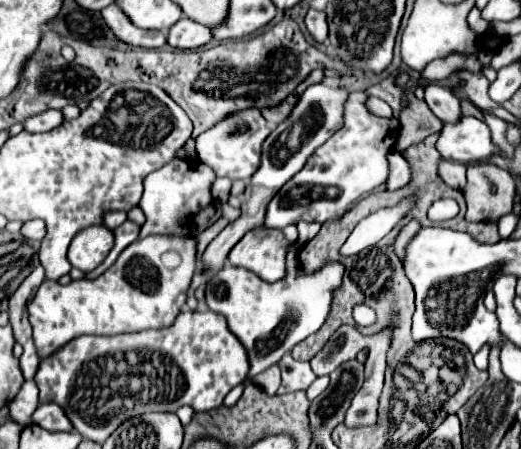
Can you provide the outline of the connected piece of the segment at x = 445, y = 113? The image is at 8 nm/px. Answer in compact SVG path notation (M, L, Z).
M431 83L425 89L425 103L443 123L457 123L461 119L461 105L455 95L451 95L445 87Z

